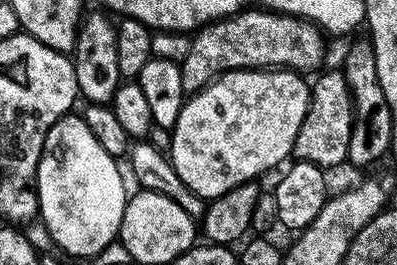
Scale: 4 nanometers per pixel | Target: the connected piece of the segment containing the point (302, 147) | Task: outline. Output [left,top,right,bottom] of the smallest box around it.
[293,70,355,170]

